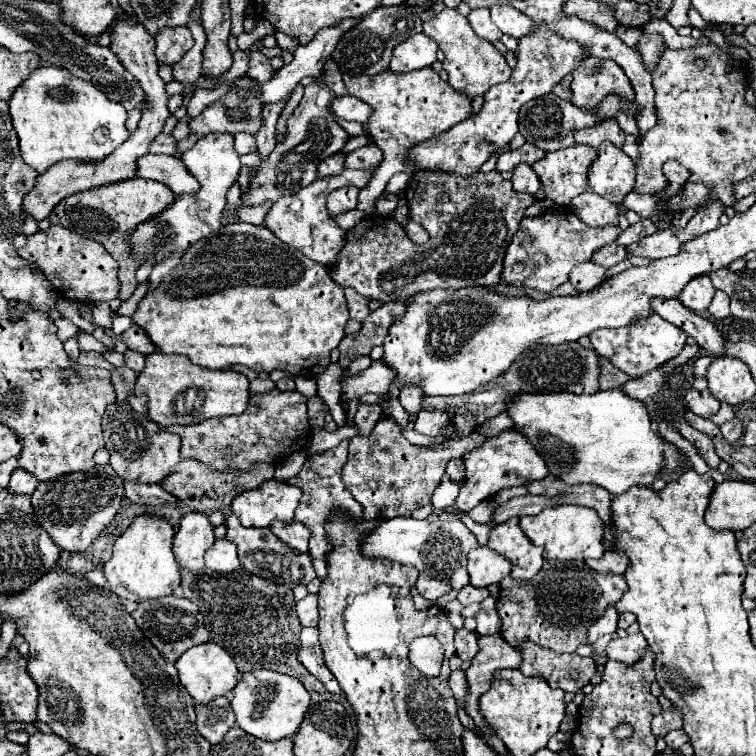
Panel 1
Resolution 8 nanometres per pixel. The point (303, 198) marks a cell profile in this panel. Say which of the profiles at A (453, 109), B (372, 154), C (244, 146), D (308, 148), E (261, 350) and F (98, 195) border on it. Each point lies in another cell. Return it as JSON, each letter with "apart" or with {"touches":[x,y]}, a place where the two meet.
{"A":{"touches":[369,181]},"B":{"touches":[359,169]},"C":"apart","D":{"touches":[297,190]},"E":{"touches":[295,247]},"F":"apart"}

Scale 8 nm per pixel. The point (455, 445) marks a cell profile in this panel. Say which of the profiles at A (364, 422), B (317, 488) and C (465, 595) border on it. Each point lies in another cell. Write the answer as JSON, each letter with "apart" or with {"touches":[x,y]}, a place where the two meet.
{"A":{"touches":[372,431]},"B":{"touches":[345,484]},"C":"apart"}

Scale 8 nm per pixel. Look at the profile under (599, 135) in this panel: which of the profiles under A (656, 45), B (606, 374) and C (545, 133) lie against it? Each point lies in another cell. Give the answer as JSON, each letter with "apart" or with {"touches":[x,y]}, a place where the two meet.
{"A":"apart","B":"apart","C":{"touches":[578,129]}}

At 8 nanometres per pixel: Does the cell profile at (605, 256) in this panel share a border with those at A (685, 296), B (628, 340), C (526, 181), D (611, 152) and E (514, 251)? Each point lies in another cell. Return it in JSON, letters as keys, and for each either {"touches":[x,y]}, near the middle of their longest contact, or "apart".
{"A":"apart","B":"apart","C":"apart","D":"apart","E":{"touches":[599,248]}}

